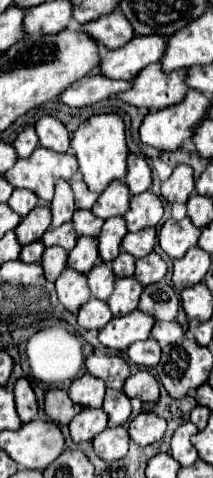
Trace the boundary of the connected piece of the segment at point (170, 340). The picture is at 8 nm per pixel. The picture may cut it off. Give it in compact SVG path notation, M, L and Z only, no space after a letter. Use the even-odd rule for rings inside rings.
M157 321L151 331L151 337L159 341L159 345L175 345L183 341L185 333L177 321Z

